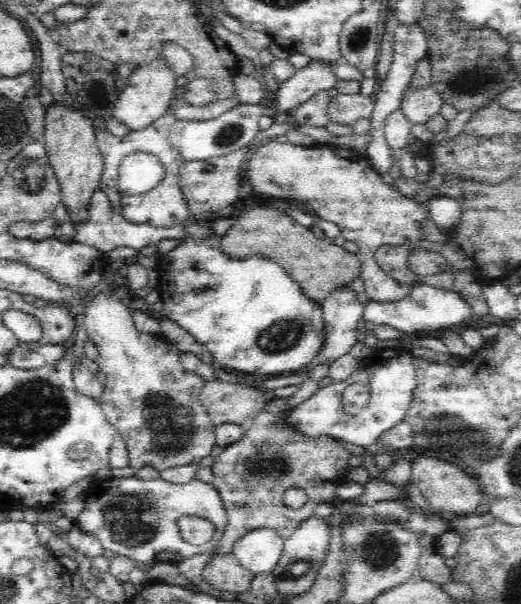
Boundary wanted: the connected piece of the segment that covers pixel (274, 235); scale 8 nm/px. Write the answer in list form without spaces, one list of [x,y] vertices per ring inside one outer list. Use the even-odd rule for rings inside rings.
[[[261,205],[261,207],[251,207],[245,213],[233,218],[234,223],[226,231],[225,235],[220,238],[220,250],[231,258],[243,258],[251,255],[268,257],[275,260],[285,272],[299,286],[303,293],[315,301],[324,301],[325,297],[335,289],[349,284],[361,274],[362,261],[353,252],[348,252],[339,245],[332,244],[329,239],[320,239],[315,237],[311,228],[303,227],[296,223],[287,213],[269,207],[269,205]]]

